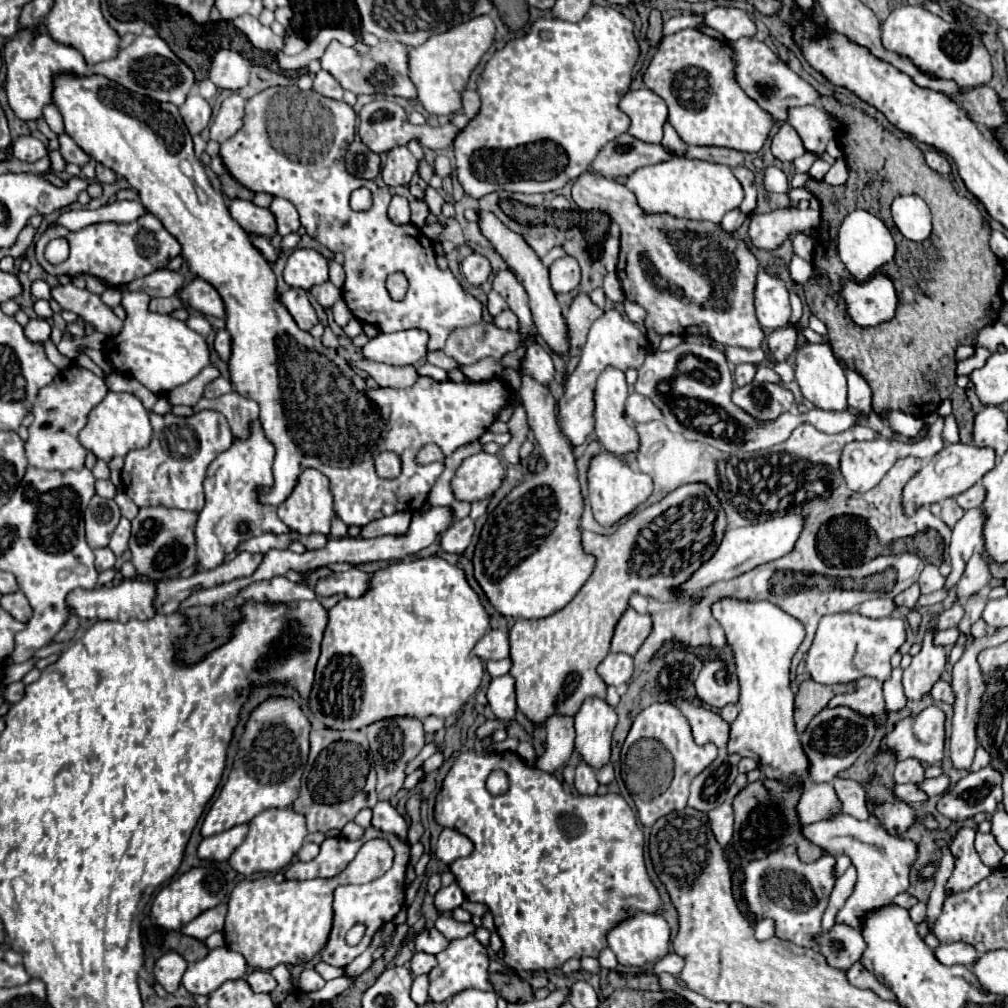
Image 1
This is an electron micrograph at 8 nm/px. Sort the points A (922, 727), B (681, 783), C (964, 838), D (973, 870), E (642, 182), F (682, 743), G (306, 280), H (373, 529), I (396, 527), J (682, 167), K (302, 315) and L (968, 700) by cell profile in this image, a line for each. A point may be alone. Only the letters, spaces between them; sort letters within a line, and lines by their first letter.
A
B F
C D
E J
G
H I
K
L

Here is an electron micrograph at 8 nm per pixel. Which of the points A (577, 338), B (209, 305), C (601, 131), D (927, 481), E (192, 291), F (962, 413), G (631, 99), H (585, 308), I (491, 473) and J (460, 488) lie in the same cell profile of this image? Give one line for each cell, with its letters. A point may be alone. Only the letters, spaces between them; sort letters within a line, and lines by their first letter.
A H
B E
C
D
F
G
I J

